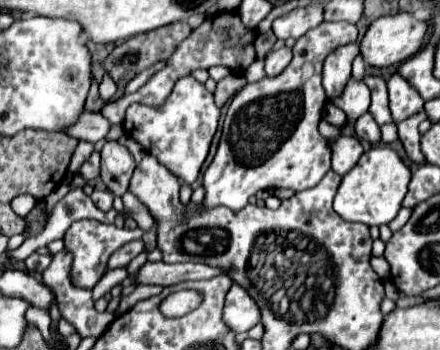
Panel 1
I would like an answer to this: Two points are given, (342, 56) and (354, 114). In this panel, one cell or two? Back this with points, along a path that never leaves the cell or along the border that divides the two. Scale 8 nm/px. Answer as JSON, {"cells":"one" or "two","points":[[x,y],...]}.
{"cells":"two","points":[[332,102],[334,98],[342,96],[345,87],[348,85],[348,82],[352,78]]}

